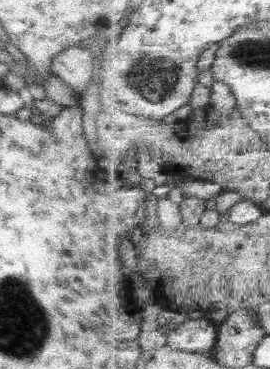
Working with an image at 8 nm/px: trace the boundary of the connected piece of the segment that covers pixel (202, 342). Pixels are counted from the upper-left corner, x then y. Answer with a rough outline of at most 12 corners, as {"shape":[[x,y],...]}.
{"shape":[[187,319],[167,332],[166,345],[213,353],[219,325]]}

